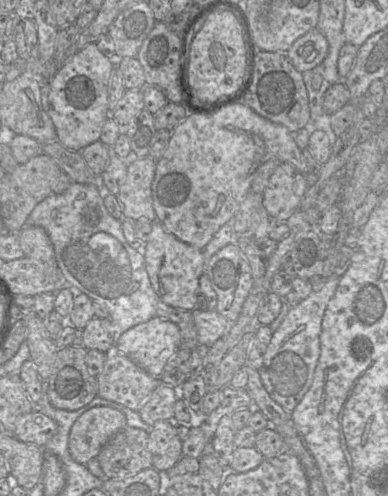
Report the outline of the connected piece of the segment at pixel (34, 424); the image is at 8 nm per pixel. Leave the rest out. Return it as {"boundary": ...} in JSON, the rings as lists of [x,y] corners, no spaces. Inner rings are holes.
{"boundary":[[[31,411],[16,426],[14,436],[25,443],[44,447],[55,434],[57,423],[43,412]]]}

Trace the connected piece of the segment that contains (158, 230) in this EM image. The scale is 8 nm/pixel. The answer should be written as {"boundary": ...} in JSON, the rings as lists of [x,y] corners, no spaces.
{"boundary":[[[151,221],[151,223],[152,231],[143,253],[151,285],[161,302],[192,311],[197,308],[199,279],[204,274],[204,254],[202,250],[177,239],[159,221]]]}

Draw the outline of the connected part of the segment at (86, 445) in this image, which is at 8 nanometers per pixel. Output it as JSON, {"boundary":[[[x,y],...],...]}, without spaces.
{"boundary":[[[96,406],[81,414],[73,423],[68,438],[71,457],[85,465],[97,457],[102,447],[126,426],[125,415],[108,406]]]}

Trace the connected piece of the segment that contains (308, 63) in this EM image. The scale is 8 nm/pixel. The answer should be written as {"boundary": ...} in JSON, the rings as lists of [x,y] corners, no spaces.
{"boundary":[[[313,29],[298,38],[286,52],[296,70],[301,73],[312,70],[327,57],[329,44],[326,37]]]}

